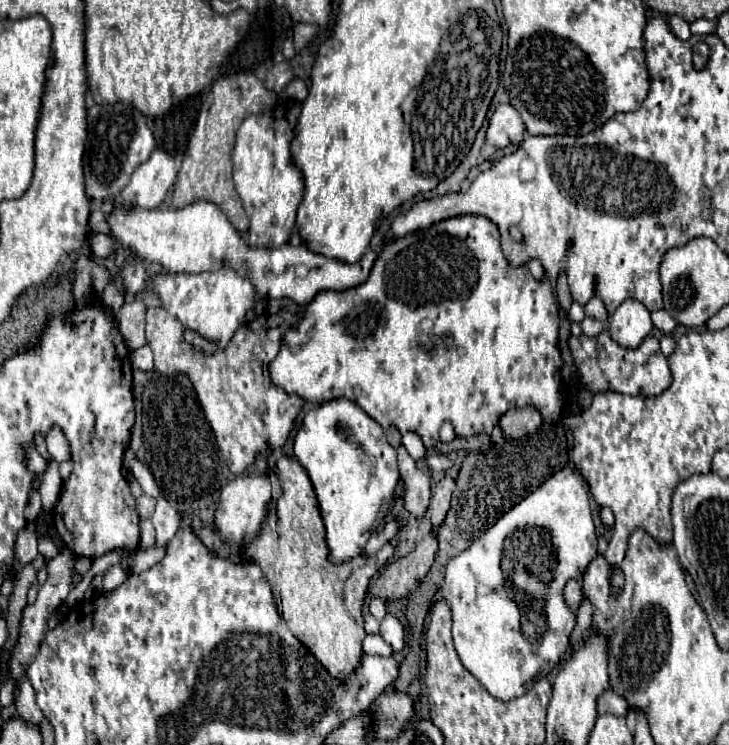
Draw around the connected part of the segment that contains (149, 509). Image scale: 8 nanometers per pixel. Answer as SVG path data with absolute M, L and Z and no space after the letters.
M142 494L142 496L136 500L136 508L138 508L138 514L140 514L142 520L144 520L144 518L150 518L150 516L154 514L154 506L156 506L156 498L152 498L152 496Z

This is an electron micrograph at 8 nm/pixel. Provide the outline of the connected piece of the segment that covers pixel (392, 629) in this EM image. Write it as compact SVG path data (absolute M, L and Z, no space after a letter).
M386 614L386 618L380 622L380 636L392 646L394 652L404 648L404 628L392 614Z

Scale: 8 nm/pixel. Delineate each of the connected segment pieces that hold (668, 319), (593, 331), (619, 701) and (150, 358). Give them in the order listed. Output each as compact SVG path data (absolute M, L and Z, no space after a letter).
M654 310L652 312L652 322L662 334L672 334L672 330L676 328L676 320L666 310Z
M592 318L582 320L582 332L586 336L596 336L602 328L604 328L604 322L598 322L598 320L592 320Z
M606 690L598 696L598 712L600 714L614 714L614 716L626 716L628 704L622 696L614 694L612 690Z
M144 344L142 348L136 348L130 352L130 360L134 368L140 368L143 371L154 370L154 356L150 346Z

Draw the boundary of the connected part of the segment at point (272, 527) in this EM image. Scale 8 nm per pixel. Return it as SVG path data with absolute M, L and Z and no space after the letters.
M282 456L276 462L276 476L282 486L282 496L270 504L270 514L264 520L258 538L246 546L246 556L252 558L252 562L256 562L262 568L264 576L268 578L276 606L282 612L282 618L288 624L288 628L292 630L292 634L326 666L326 670L332 676L338 676L344 680L352 674L352 670L356 670L360 666L360 660L364 656L362 640L364 640L366 632L364 632L362 604L366 598L368 582L388 562L388 558L394 556L394 548L388 544L370 558L356 556L344 564L330 564L326 560L328 548L324 542L324 522L322 522L316 494L314 494L314 488L312 488L312 482L310 482L306 470L300 466L300 462L296 458Z

